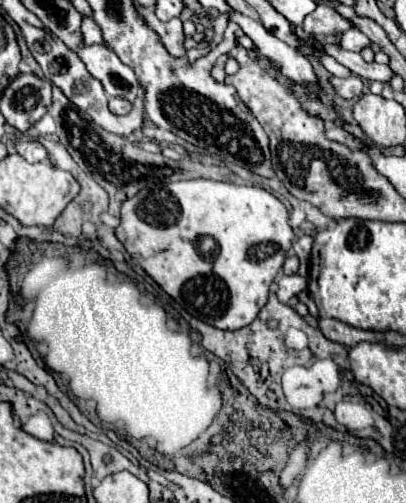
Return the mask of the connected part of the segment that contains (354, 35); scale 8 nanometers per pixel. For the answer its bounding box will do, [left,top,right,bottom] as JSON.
[340,27,370,53]

